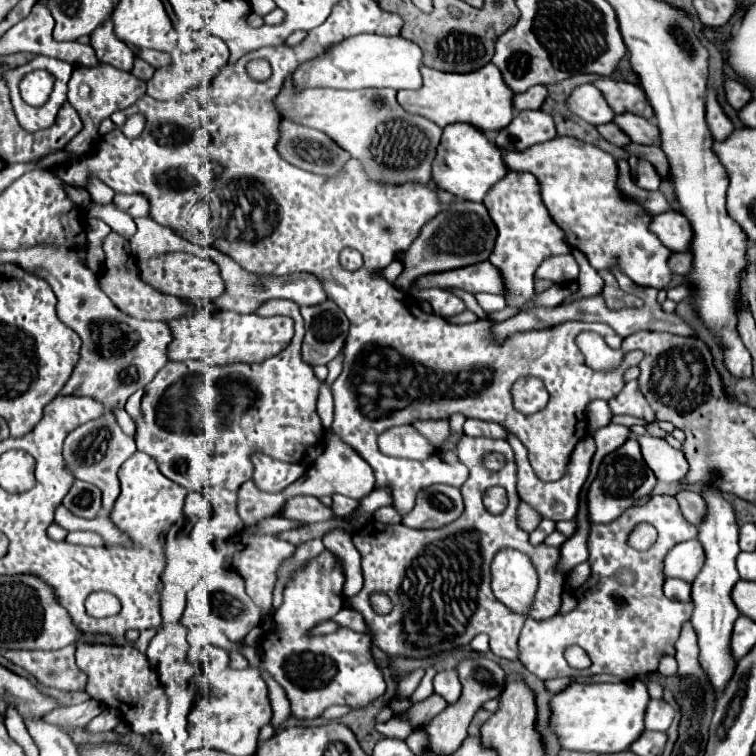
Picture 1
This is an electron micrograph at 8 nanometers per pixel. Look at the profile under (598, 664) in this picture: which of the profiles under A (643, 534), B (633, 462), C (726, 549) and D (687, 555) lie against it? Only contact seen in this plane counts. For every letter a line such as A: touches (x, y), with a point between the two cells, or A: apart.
A: touches (651, 545)
B: touches (622, 512)
C: touches (692, 610)
D: touches (670, 550)

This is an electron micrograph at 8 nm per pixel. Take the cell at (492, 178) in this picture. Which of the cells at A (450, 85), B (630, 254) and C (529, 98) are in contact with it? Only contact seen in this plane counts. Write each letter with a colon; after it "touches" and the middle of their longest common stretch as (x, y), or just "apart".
A: touches (466, 123)
B: touches (504, 162)
C: apart

